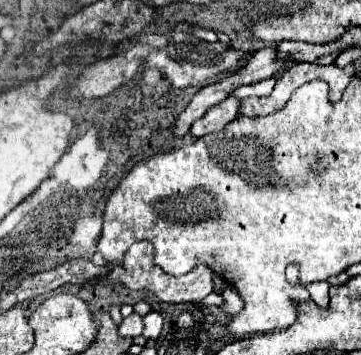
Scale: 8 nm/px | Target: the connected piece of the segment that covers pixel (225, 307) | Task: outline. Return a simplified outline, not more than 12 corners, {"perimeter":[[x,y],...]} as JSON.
{"perimeter":[[228,285],[220,297],[222,311],[234,315],[242,309],[240,295]]}

